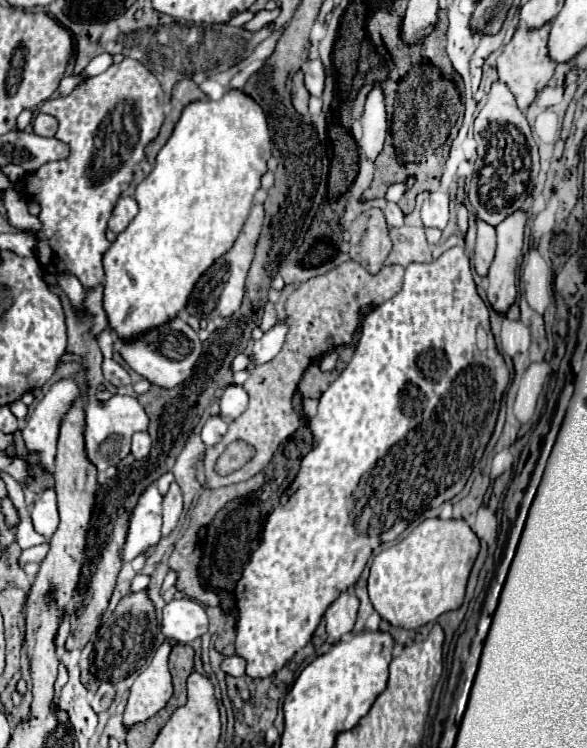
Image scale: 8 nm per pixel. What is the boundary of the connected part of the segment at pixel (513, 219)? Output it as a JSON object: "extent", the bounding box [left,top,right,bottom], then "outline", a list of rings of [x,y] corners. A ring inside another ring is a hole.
{"extent":[487,211,527,315],"outline":[[[517,211],[497,225],[497,253],[489,269],[487,299],[491,307],[505,315],[517,297],[517,267],[523,249],[523,231],[527,215]]]}

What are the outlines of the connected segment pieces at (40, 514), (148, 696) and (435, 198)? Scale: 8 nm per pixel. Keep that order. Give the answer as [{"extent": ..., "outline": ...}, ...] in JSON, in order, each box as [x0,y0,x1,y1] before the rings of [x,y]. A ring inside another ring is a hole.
[{"extent":[31,489,59,537],"outline":[[[47,489],[35,503],[31,509],[31,521],[37,533],[41,533],[43,537],[51,537],[59,525],[59,513],[57,513],[57,499],[55,499],[55,491]]]},{"extent":[123,643,173,731],"outline":[[[163,643],[151,665],[135,679],[135,683],[129,689],[129,701],[123,711],[123,727],[129,731],[135,723],[143,723],[149,717],[153,717],[157,711],[161,711],[169,697],[173,695],[171,685],[171,673],[167,669],[167,655],[171,645]]]},{"extent":[421,191,449,229],"outline":[[[443,191],[429,193],[427,201],[421,207],[421,219],[425,227],[445,229],[449,221],[449,197]]]}]

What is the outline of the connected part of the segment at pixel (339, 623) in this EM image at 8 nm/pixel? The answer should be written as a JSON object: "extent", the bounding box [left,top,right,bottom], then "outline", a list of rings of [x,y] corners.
{"extent":[325,591,359,641],"outline":[[[353,591],[341,593],[341,597],[327,609],[325,621],[327,621],[327,635],[331,641],[341,641],[351,633],[355,619],[357,619],[359,599],[353,595]]]}

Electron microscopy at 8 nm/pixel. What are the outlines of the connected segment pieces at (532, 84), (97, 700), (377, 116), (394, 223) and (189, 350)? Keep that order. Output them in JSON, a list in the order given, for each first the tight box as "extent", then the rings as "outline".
[{"extent":[497,25,555,113],"outline":[[[545,25],[545,29],[539,31],[529,31],[529,29],[517,29],[511,43],[503,49],[503,53],[497,57],[497,71],[499,71],[499,81],[503,81],[509,91],[513,93],[517,107],[525,113],[529,105],[533,103],[535,95],[549,83],[549,79],[555,73],[553,61],[549,61],[549,51],[547,51],[547,37],[549,37],[551,25]]]},{"extent":[91,683,115,713],"outline":[[[101,683],[101,687],[97,689],[93,701],[91,701],[91,707],[95,713],[103,713],[109,709],[109,705],[113,703],[113,697],[115,697],[115,687],[111,683]]]},{"extent":[361,81,387,161],"outline":[[[375,81],[371,91],[365,99],[365,109],[361,115],[363,137],[361,137],[361,151],[375,161],[381,153],[385,137],[387,137],[387,113],[385,113],[385,97],[381,91],[381,83]]]},{"extent":[385,203,403,227],"outline":[[[387,203],[385,219],[389,227],[401,227],[403,225],[403,211],[397,207],[397,203]]]},{"extent":[117,317,201,389],"outline":[[[177,317],[155,329],[145,331],[135,339],[129,339],[129,341],[117,339],[117,341],[121,343],[119,355],[125,359],[125,363],[135,373],[145,377],[149,383],[161,385],[165,389],[173,389],[173,385],[179,385],[181,381],[185,381],[185,377],[189,377],[189,373],[193,371],[197,357],[201,355],[201,341],[197,333],[183,319],[177,319]]]}]

